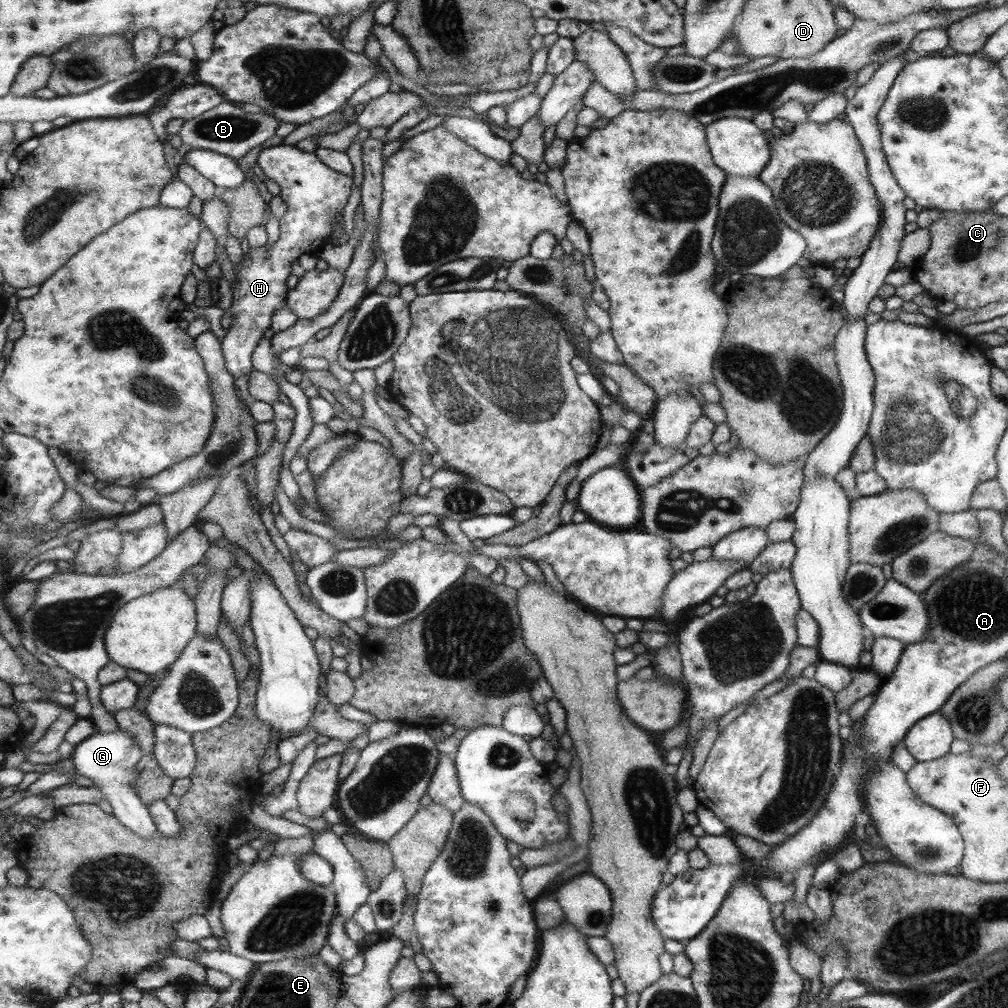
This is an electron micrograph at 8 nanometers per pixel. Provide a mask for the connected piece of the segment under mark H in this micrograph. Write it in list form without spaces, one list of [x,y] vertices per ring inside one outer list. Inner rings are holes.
[[[278,145],[263,148],[255,155],[256,162],[262,170],[265,178],[276,182],[280,190],[280,200],[286,205],[286,210],[278,219],[279,237],[271,245],[249,249],[246,254],[241,254],[241,263],[234,268],[235,278],[229,281],[231,289],[231,305],[228,311],[231,312],[231,325],[222,339],[221,350],[225,360],[226,369],[231,377],[237,379],[243,375],[249,376],[253,370],[251,354],[255,344],[263,336],[264,330],[271,324],[271,316],[277,308],[286,306],[286,294],[289,288],[286,286],[286,278],[290,276],[291,264],[296,262],[301,254],[316,253],[324,244],[329,241],[331,235],[331,224],[336,217],[340,217],[349,192],[352,188],[351,176],[339,174],[331,170],[317,155],[311,152],[303,152],[295,146]]]

